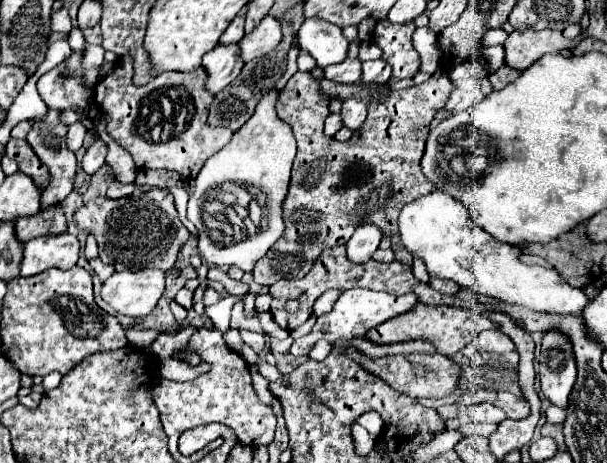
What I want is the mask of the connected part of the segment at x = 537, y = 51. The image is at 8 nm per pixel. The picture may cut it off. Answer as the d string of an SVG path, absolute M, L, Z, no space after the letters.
M527 27L521 31L513 31L503 45L505 63L509 67L527 69L545 53L559 53L563 49L569 49L571 43L573 43L571 39L563 37L563 33L555 31L555 29L535 31L531 27Z

